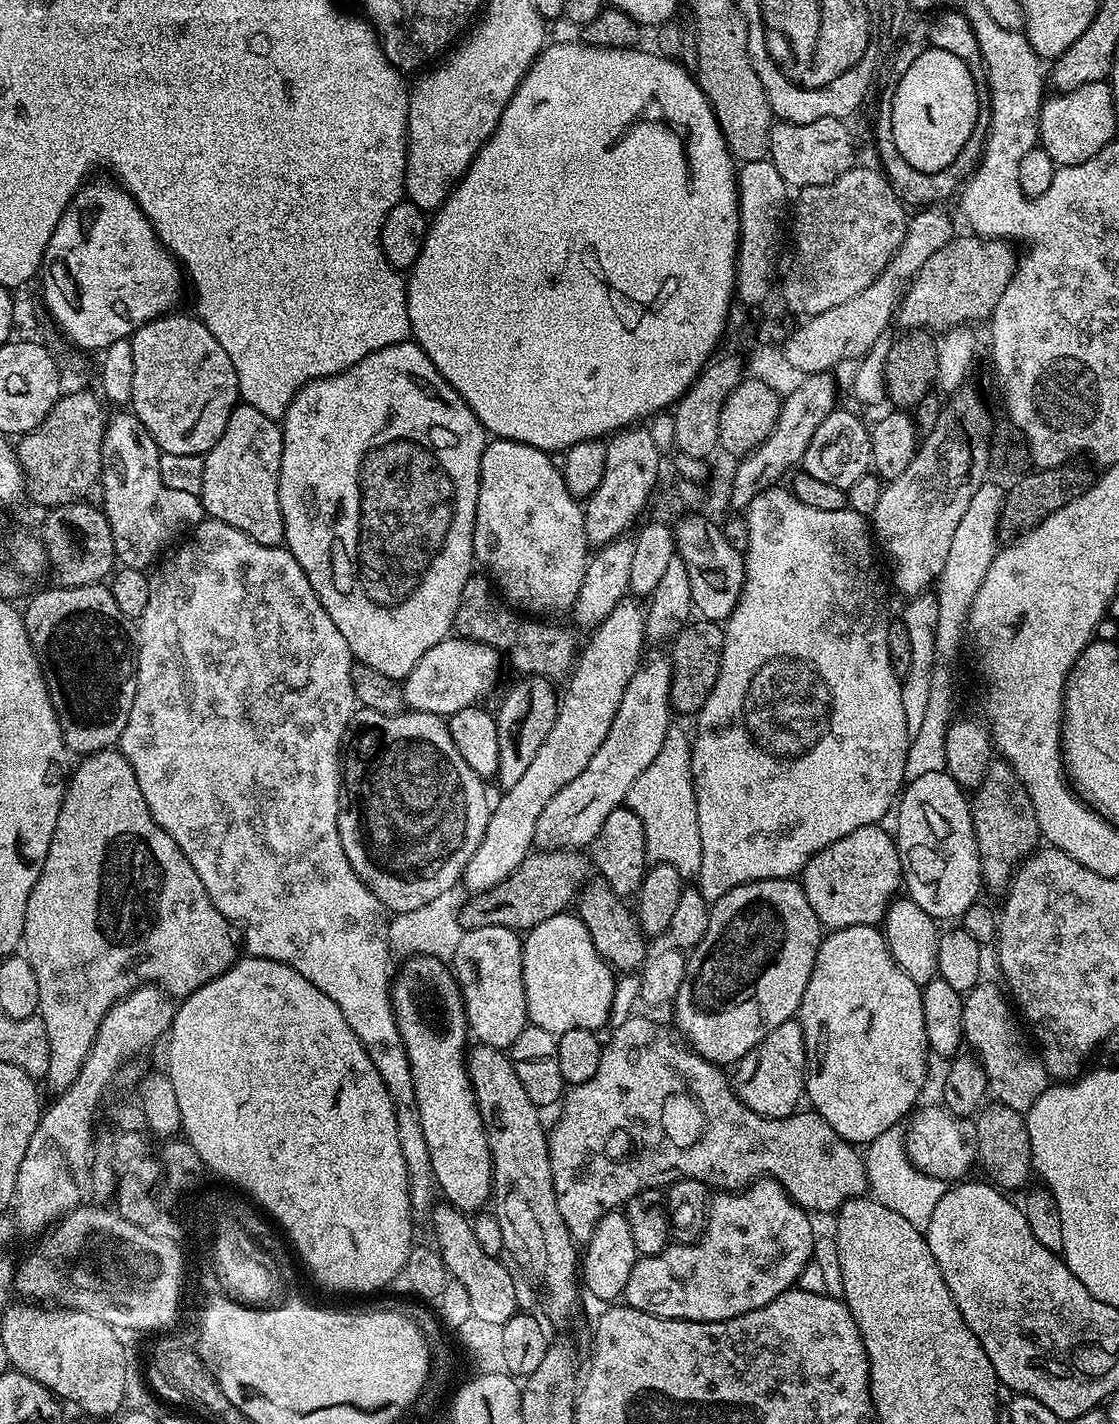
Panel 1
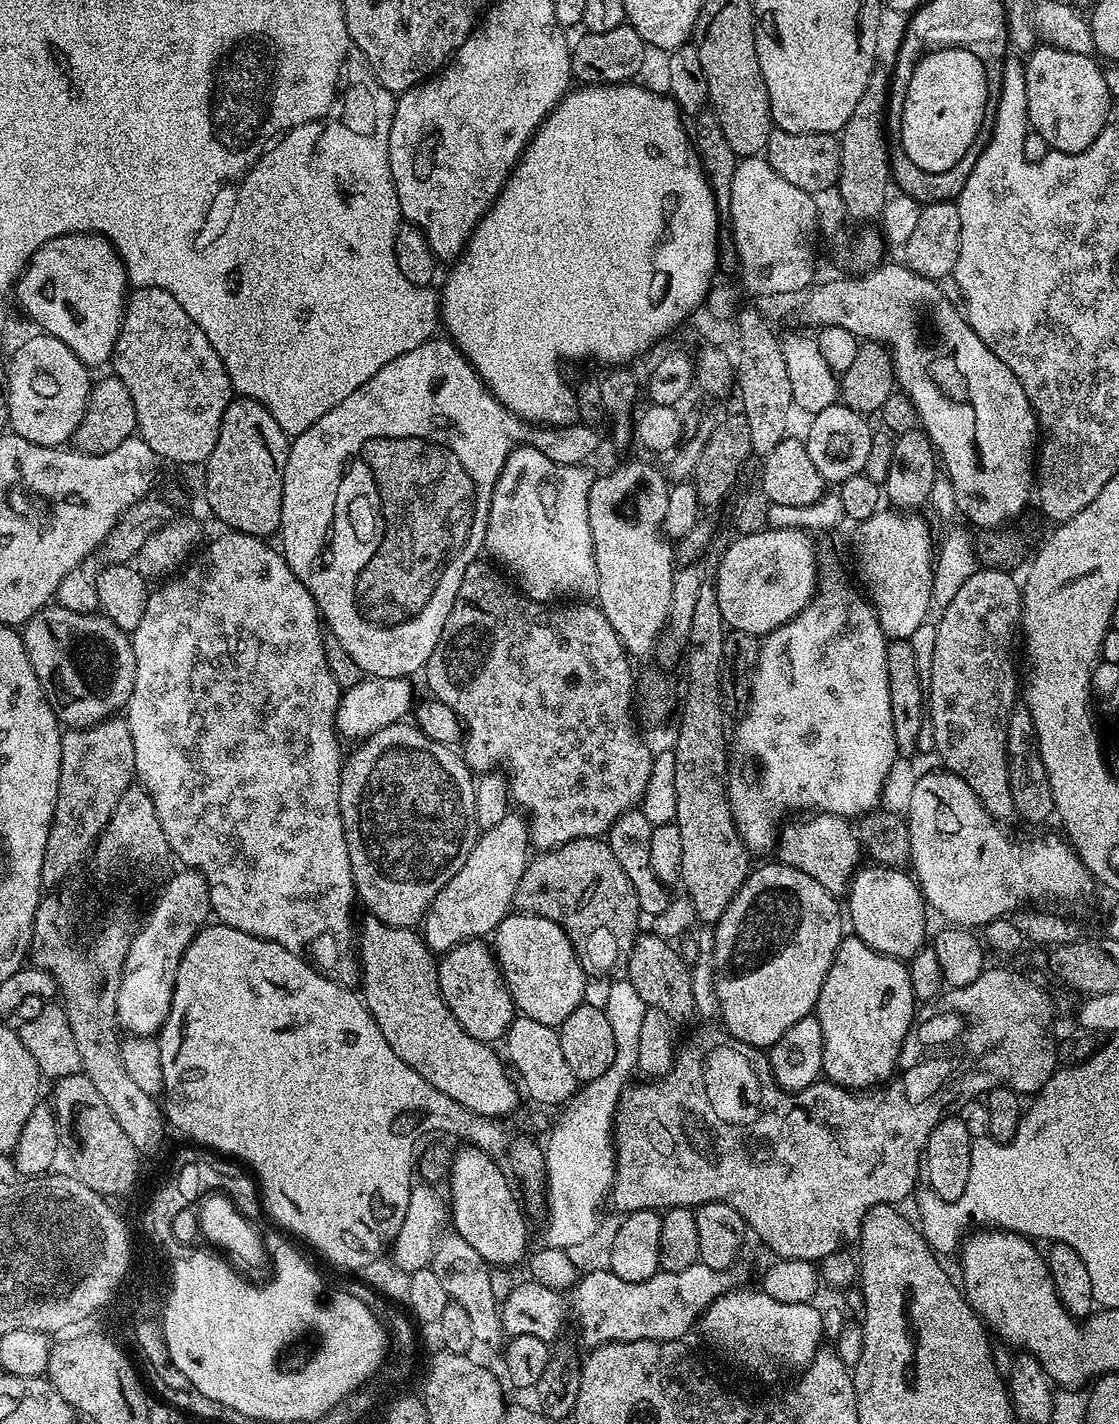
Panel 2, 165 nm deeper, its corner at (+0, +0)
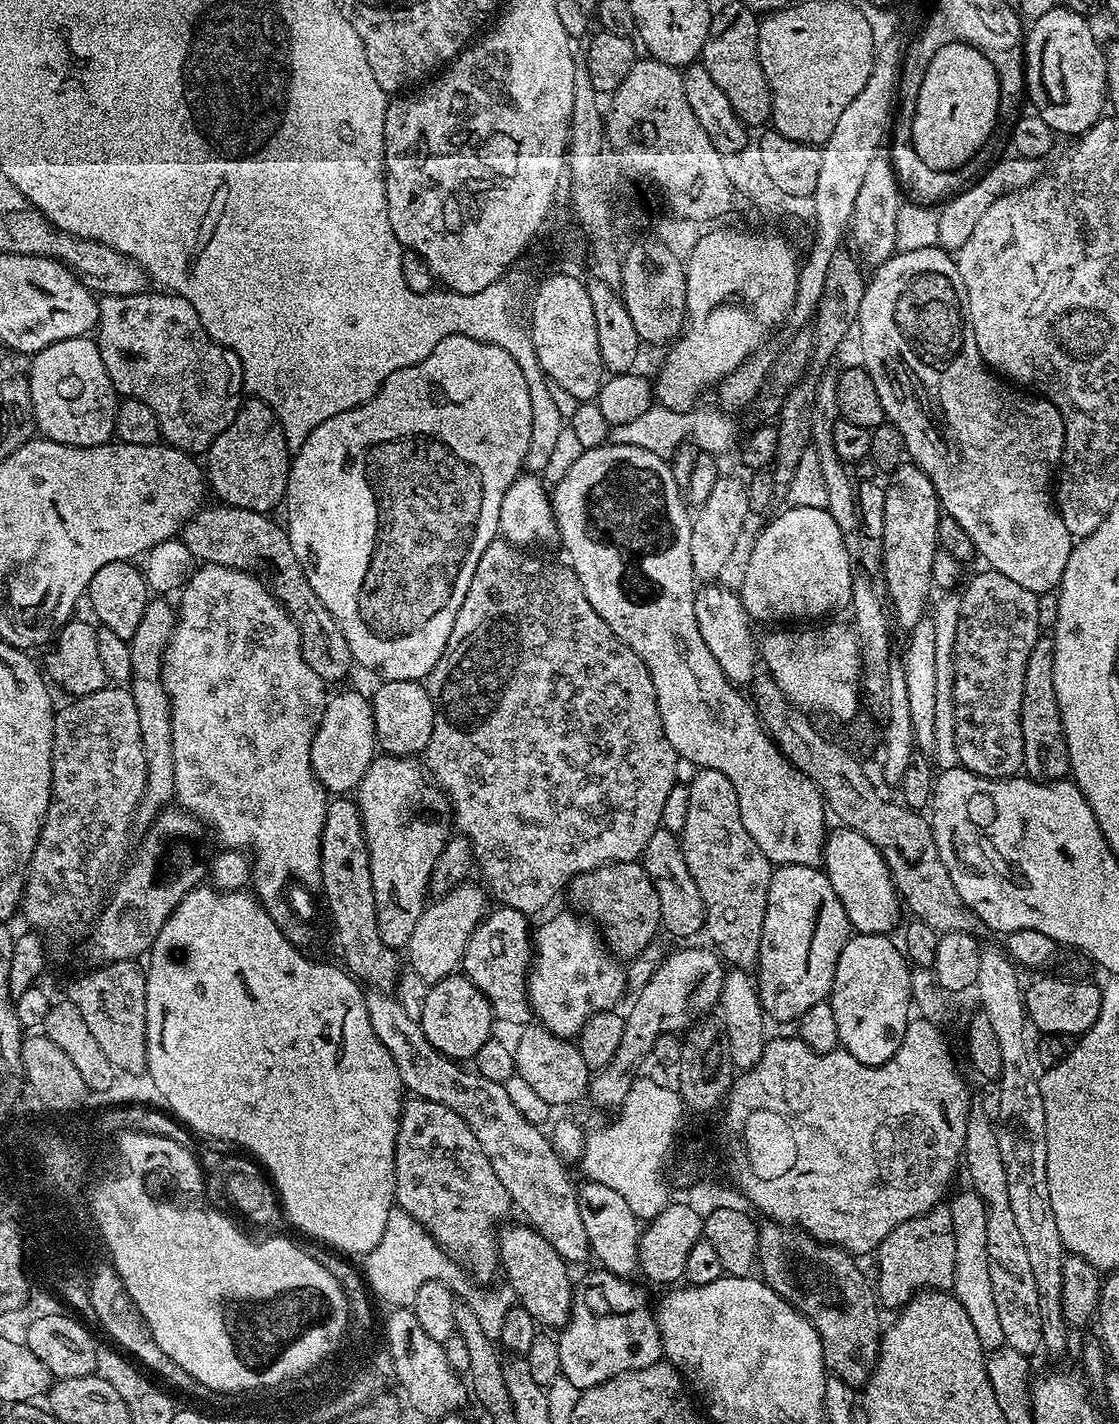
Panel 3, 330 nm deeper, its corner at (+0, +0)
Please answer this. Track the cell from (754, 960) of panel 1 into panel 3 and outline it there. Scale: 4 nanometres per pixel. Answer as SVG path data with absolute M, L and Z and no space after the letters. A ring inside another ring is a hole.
M782 864L773 871L766 918L762 918L760 959L754 972L760 1005L769 1021L799 1021L810 1006L823 1004L831 997L838 954L842 954L849 935L846 910L823 870Z

